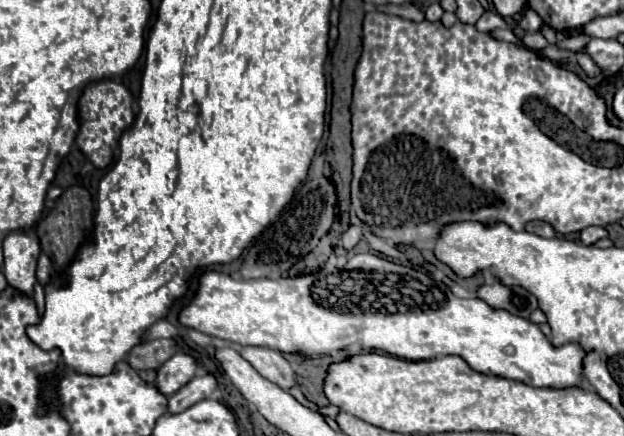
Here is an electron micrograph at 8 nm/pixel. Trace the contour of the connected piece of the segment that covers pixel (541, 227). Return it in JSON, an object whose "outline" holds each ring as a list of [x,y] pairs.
{"outline":[[[539,220],[529,222],[529,224],[525,226],[525,230],[527,230],[527,232],[533,232],[533,234],[537,234],[537,236],[543,236],[543,238],[553,238],[553,236],[555,236],[555,230],[553,230],[547,222],[539,222]]]}

